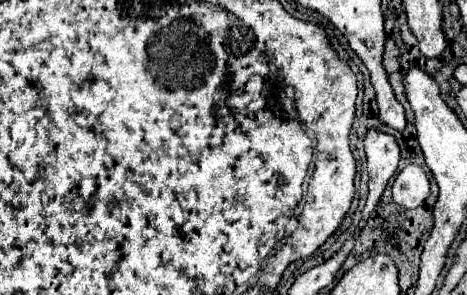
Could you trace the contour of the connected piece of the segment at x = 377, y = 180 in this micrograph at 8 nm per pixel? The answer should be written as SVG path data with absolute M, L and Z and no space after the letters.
M369 130L365 136L365 156L367 156L367 170L369 170L369 196L363 214L371 214L389 178L397 170L399 146L391 134Z

